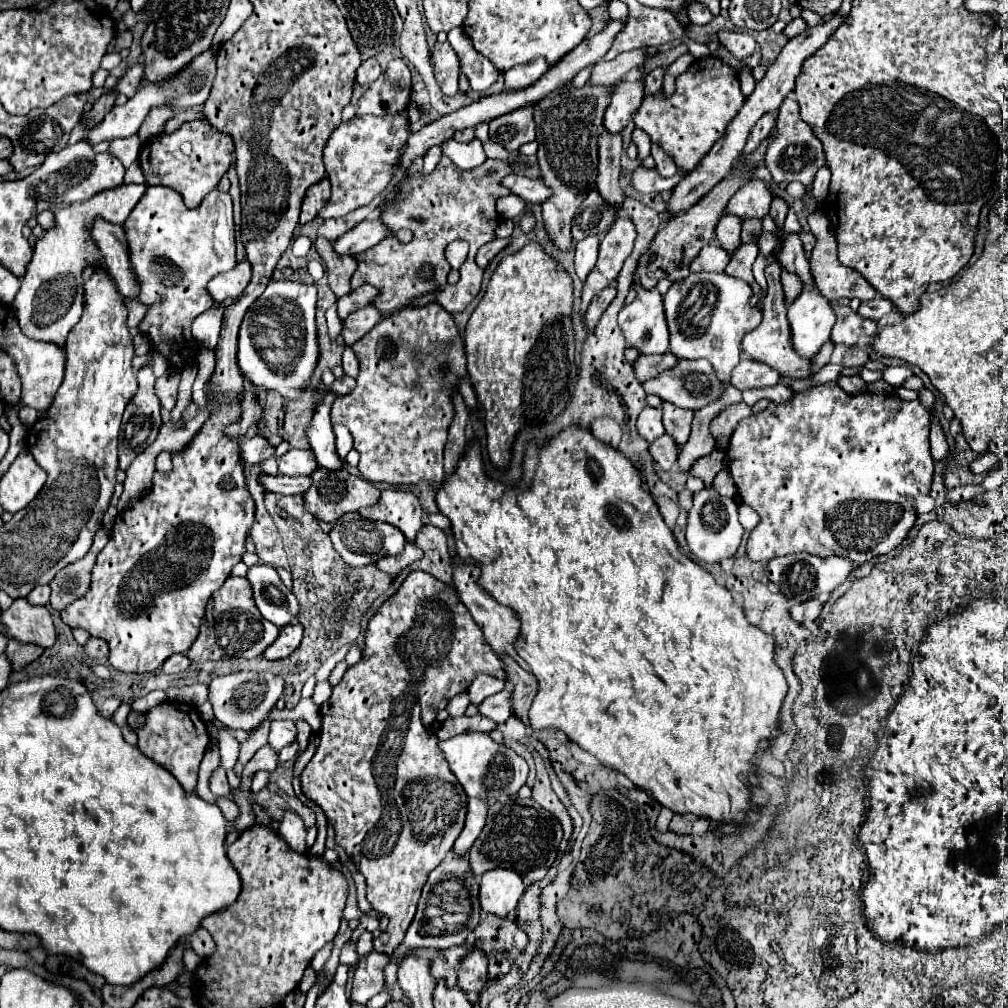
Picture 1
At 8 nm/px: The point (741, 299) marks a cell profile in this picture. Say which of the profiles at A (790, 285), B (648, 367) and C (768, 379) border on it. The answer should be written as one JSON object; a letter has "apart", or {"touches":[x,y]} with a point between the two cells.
{"A":"apart","B":{"touches":[673,354]},"C":{"touches":[733,369]}}

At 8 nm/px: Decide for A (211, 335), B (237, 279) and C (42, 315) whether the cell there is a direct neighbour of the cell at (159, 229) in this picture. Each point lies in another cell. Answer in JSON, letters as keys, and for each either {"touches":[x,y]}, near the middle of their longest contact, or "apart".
{"A":{"touches":[193,322]},"B":{"touches":[213,278]},"C":{"touches":[136,205]}}

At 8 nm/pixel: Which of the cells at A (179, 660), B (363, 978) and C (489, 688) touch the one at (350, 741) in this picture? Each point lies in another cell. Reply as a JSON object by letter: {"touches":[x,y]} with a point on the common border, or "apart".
{"A":"apart","B":{"touches":[381,953]},"C":{"touches":[485,673]}}

